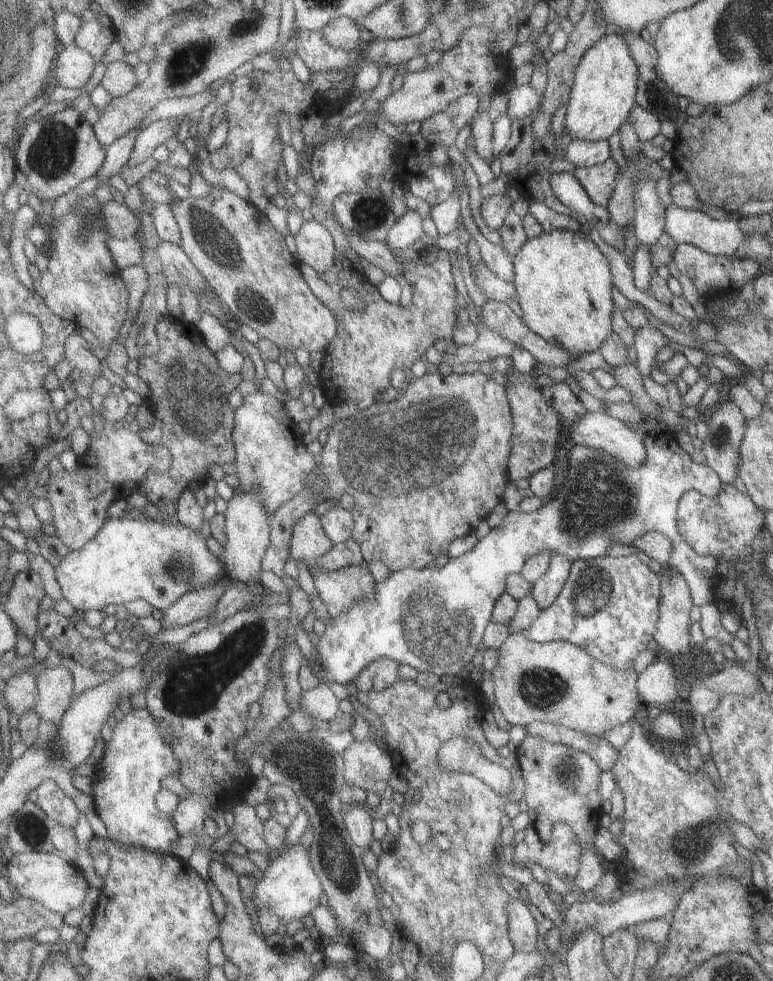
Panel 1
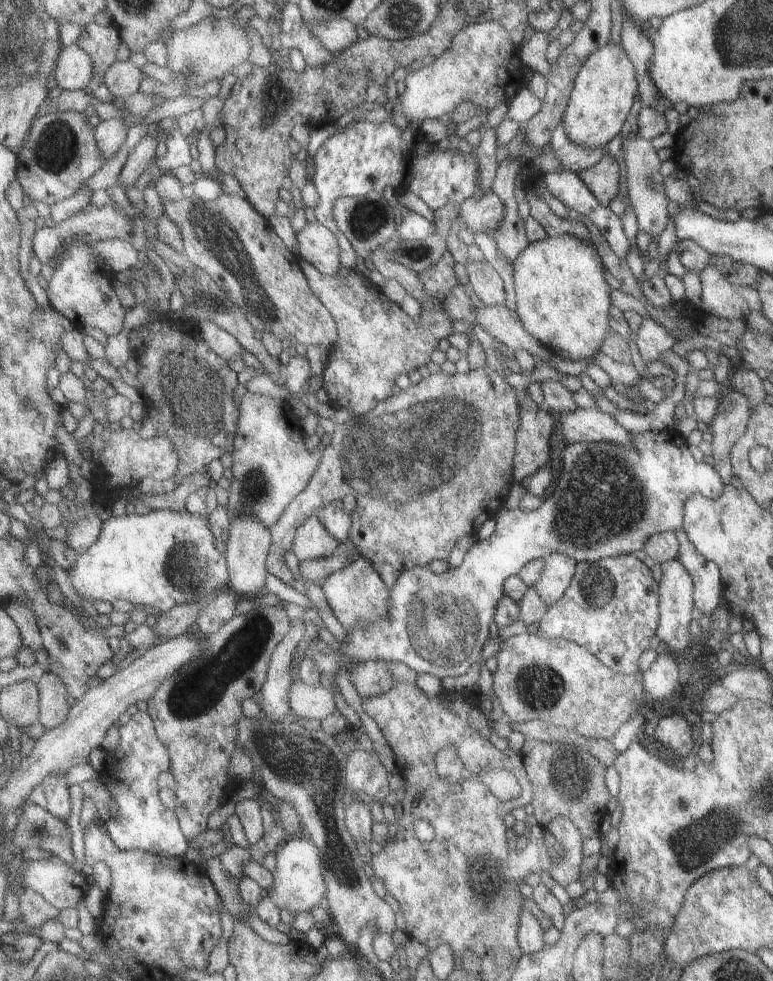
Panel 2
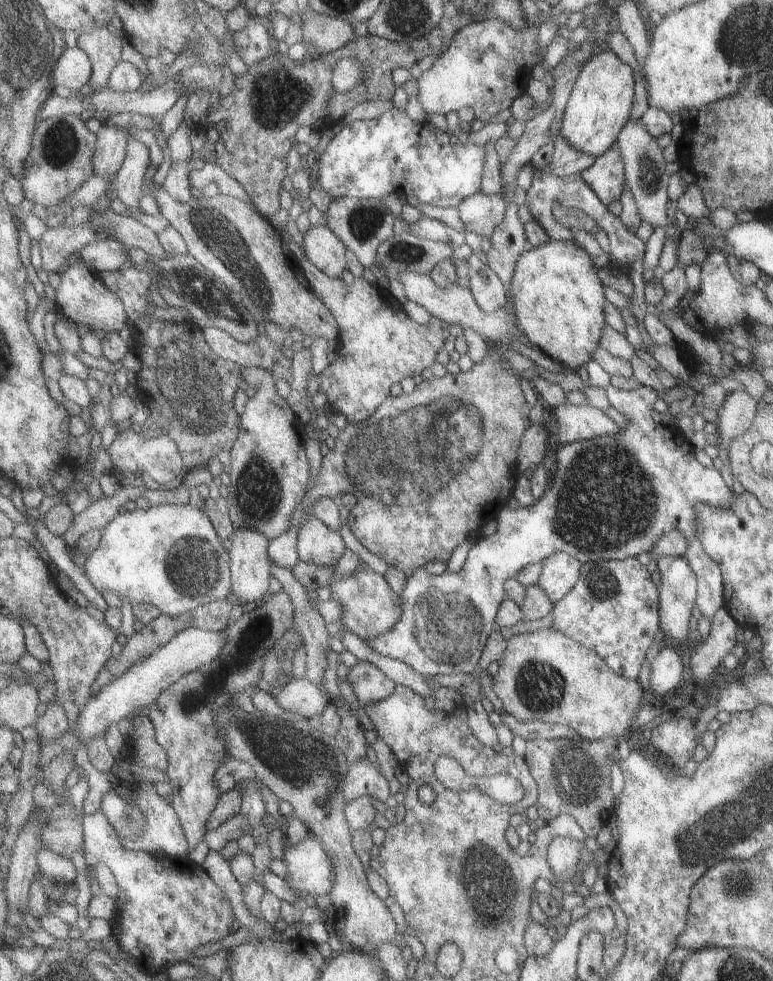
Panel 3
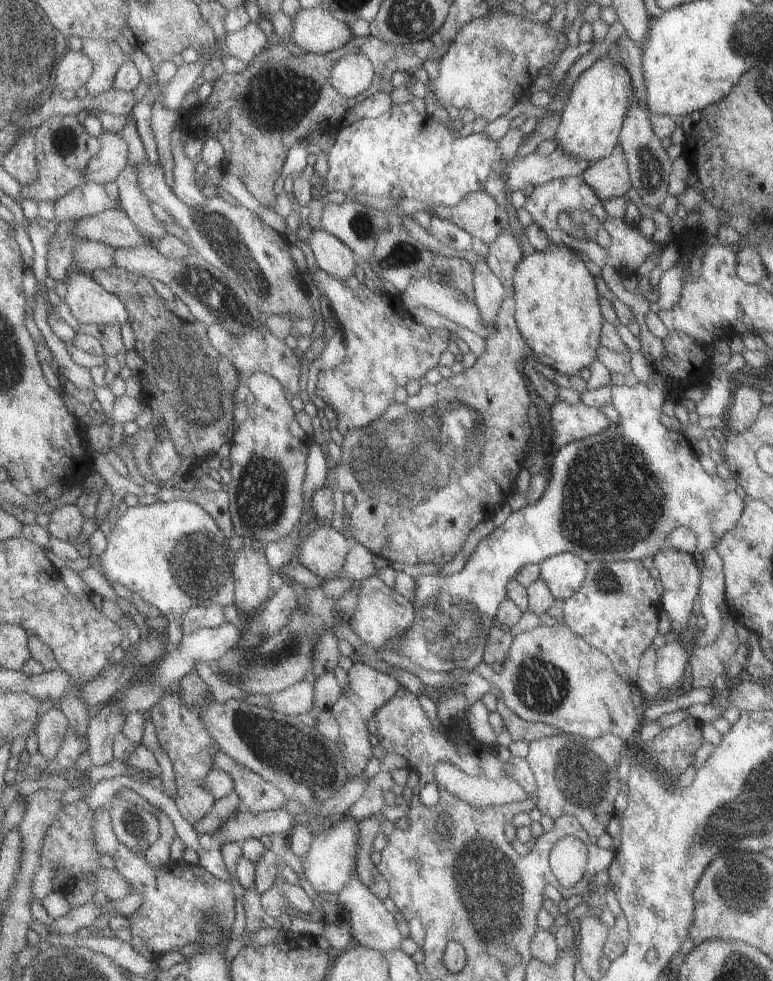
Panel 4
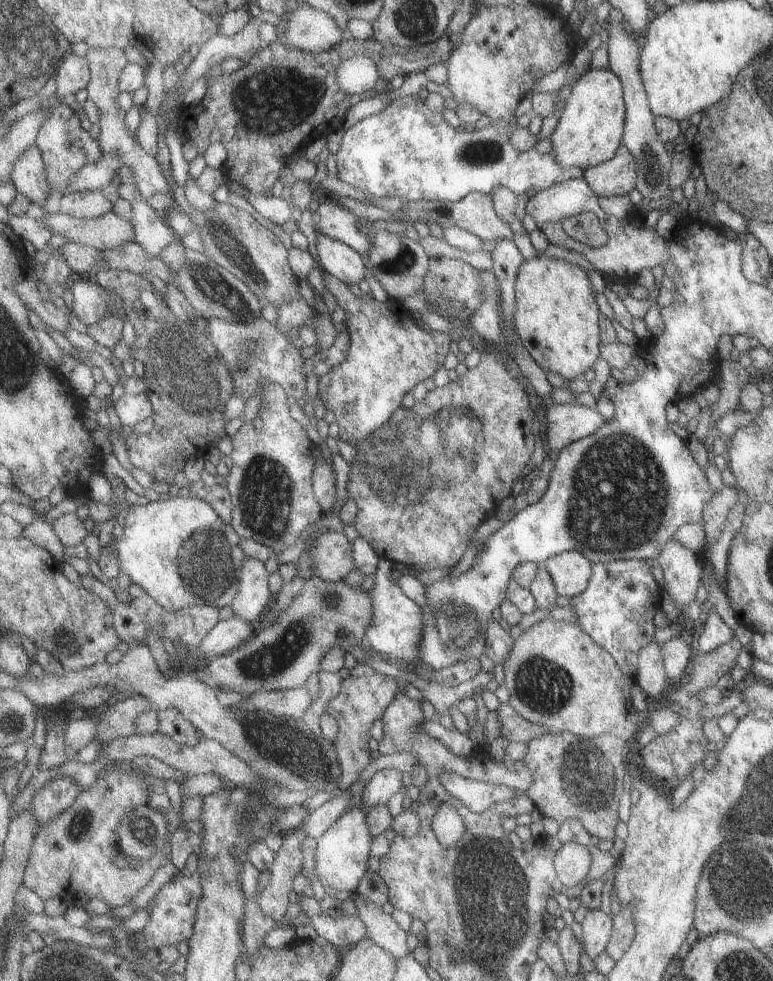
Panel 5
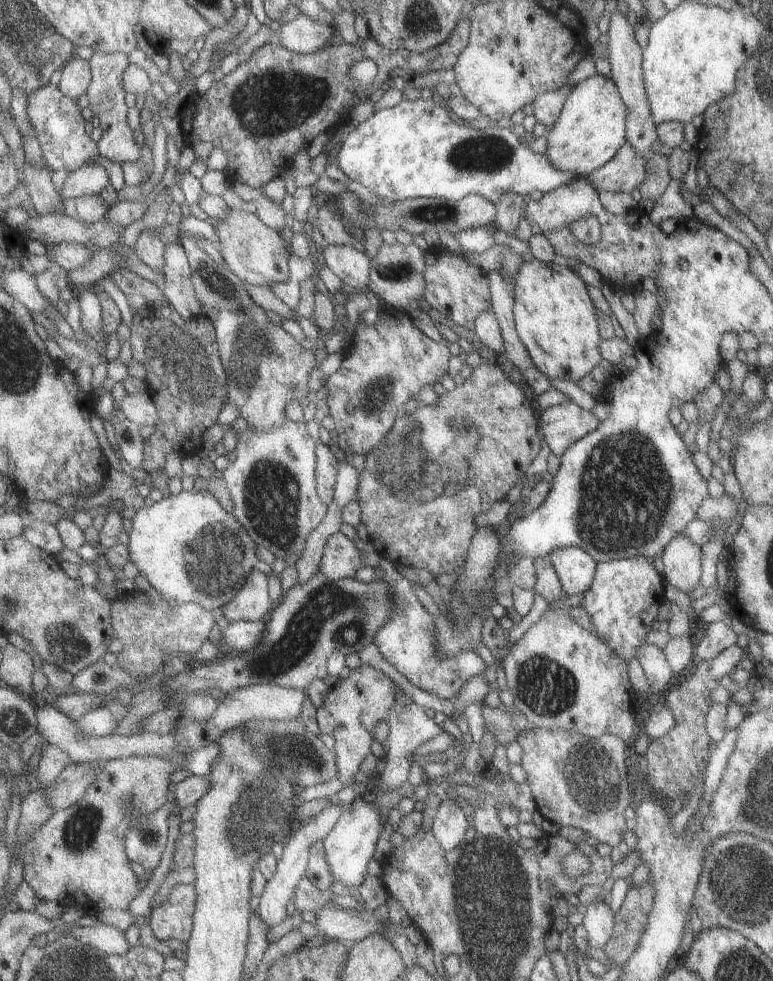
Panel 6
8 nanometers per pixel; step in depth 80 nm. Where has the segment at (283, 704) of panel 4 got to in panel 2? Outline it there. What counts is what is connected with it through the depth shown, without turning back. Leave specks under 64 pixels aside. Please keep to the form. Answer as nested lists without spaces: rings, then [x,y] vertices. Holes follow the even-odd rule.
[[[301,680],[292,684],[288,701],[291,710],[304,720],[315,718],[322,721],[335,710],[335,694],[322,685],[311,686]]]

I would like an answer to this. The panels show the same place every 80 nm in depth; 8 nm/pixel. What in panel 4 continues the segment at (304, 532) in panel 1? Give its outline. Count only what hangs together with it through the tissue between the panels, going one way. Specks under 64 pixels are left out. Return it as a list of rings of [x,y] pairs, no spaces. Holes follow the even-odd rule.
[[[325,524],[319,529],[310,532],[300,546],[298,560],[301,561],[310,571],[318,574],[326,581],[335,579],[345,566],[346,556],[351,550],[353,543],[345,538],[339,527]]]

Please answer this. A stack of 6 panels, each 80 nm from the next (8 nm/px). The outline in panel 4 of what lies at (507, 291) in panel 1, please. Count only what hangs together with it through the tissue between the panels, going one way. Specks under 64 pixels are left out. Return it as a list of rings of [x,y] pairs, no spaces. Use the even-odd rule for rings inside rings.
[[[483,262],[473,265],[473,270],[475,271],[475,277],[472,278],[474,305],[482,322],[493,325],[497,309],[503,300],[502,284]]]

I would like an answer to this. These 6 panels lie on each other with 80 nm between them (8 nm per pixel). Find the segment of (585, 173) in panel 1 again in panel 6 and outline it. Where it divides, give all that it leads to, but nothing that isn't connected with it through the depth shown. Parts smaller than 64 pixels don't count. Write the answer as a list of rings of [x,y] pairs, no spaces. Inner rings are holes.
[[[625,142],[611,160],[592,170],[586,179],[597,192],[630,193],[645,180],[645,175],[646,158],[636,154],[635,149]]]

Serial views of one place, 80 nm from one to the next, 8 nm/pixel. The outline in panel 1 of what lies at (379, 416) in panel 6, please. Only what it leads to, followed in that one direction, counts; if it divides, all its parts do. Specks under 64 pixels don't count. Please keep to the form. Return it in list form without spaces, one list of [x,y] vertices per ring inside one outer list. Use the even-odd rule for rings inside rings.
[[[441,249],[438,259],[432,265],[418,265],[411,261],[402,262],[404,278],[411,285],[413,292],[412,306],[407,310],[399,303],[392,303],[383,298],[378,287],[369,284],[363,272],[351,267],[340,268],[335,266],[326,273],[321,273],[309,265],[300,265],[300,269],[304,274],[305,280],[308,282],[309,288],[319,300],[326,305],[334,304],[335,312],[338,316],[338,335],[333,339],[333,346],[329,346],[329,356],[331,356],[331,380],[335,384],[341,384],[341,388],[325,388],[327,398],[331,400],[333,406],[337,406],[339,402],[345,400],[355,400],[358,409],[365,410],[379,402],[381,394],[389,386],[392,386],[392,372],[395,369],[404,369],[408,371],[417,360],[421,360],[423,355],[437,340],[445,338],[453,338],[457,326],[457,308],[461,304],[458,302],[457,282],[455,282],[454,270],[451,269],[451,256],[447,250]],[[328,286],[337,286],[343,289],[354,289],[359,291],[365,301],[365,308],[359,312],[358,310],[346,309],[345,305],[341,306],[341,302],[335,300],[335,296],[328,290]]]

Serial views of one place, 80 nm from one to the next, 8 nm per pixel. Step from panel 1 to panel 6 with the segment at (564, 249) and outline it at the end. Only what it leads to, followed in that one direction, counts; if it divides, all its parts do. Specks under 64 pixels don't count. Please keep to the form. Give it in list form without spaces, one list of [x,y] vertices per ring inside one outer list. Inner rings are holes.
[[[539,259],[522,261],[512,278],[512,290],[516,333],[542,375],[575,383],[600,364],[597,310],[589,298],[587,285],[575,271],[560,260],[551,263]]]

